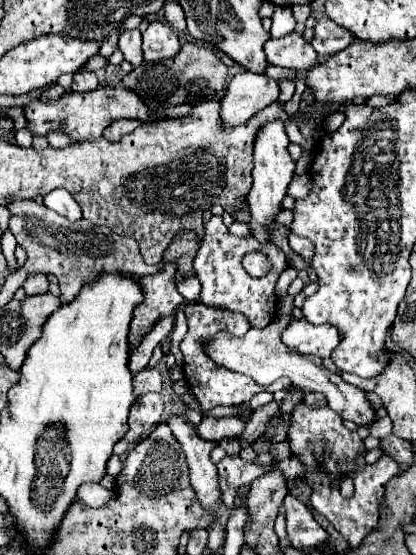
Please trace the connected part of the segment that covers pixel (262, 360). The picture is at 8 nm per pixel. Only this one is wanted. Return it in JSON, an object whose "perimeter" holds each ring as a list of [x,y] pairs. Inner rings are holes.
{"perimeter":[[[280,316],[276,318],[270,326],[266,328],[252,328],[246,336],[242,338],[236,338],[236,336],[230,336],[230,334],[224,334],[220,332],[218,336],[214,336],[206,348],[206,352],[210,352],[210,358],[220,364],[220,366],[226,366],[234,372],[240,372],[240,374],[246,374],[250,378],[254,378],[254,382],[266,386],[266,384],[272,384],[274,380],[286,376],[292,380],[294,386],[302,388],[302,390],[308,390],[308,392],[322,392],[326,398],[328,398],[328,406],[338,414],[342,416],[344,420],[350,420],[358,426],[370,426],[374,420],[376,420],[376,414],[370,406],[370,402],[366,400],[364,392],[348,382],[344,382],[338,374],[326,370],[320,362],[318,356],[304,356],[296,350],[290,350],[286,348],[282,342],[280,342],[280,334],[282,330],[288,326],[288,322],[292,320],[292,316]]]}

